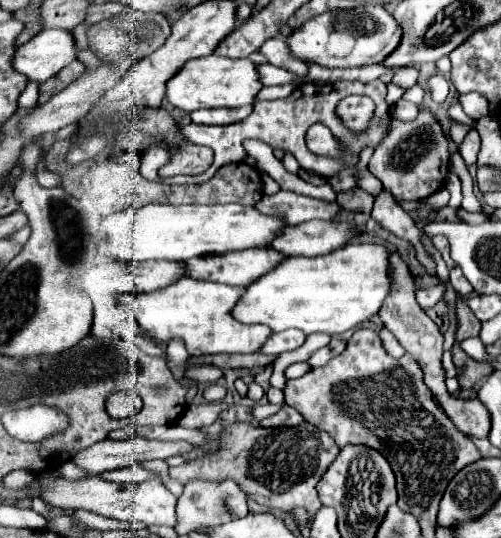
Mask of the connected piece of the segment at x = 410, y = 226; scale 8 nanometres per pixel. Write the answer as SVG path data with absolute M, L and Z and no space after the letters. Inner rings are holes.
M381 190L381 192L375 196L371 216L373 216L383 228L387 228L389 232L393 232L393 234L409 240L409 242L415 246L417 258L423 262L423 266L425 266L429 272L435 272L435 262L425 254L423 244L419 242L421 232L415 228L415 220L411 218L411 214L407 214L407 212L401 208L401 204L393 198L391 192Z

